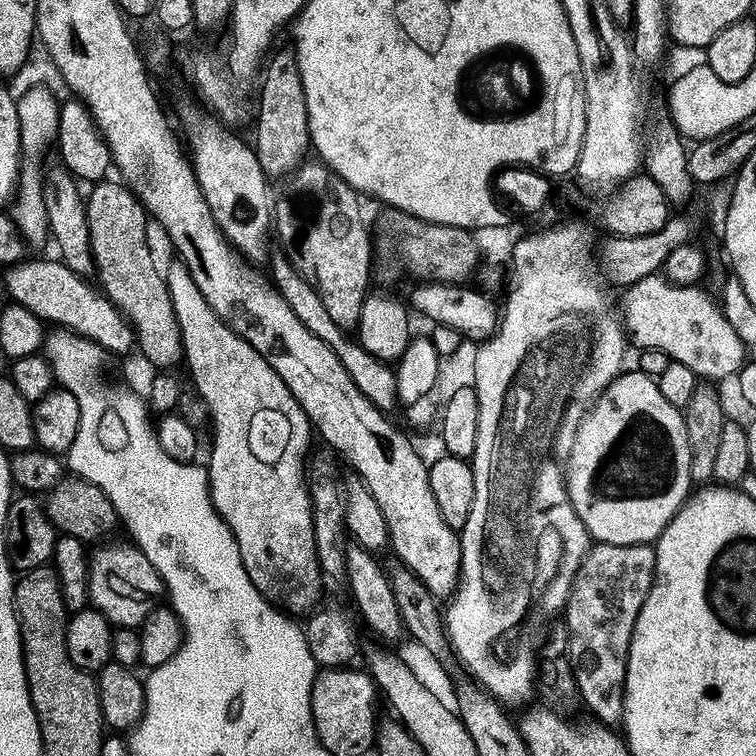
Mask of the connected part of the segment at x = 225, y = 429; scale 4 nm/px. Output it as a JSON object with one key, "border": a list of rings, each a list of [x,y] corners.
{"border":[[[183,262],[175,263],[166,268],[168,293],[172,299],[174,314],[176,315],[176,321],[180,327],[180,335],[184,342],[184,360],[186,365],[188,364],[189,370],[192,371],[192,380],[196,383],[196,392],[204,399],[204,404],[208,407],[208,416],[212,419],[212,453],[209,454],[208,460],[206,459],[208,494],[212,497],[212,504],[216,507],[216,513],[224,520],[224,524],[230,530],[230,534],[234,534],[234,542],[238,546],[238,554],[242,558],[242,566],[246,570],[246,574],[250,574],[250,582],[254,582],[256,589],[268,599],[269,604],[279,606],[285,613],[311,613],[321,603],[320,595],[323,594],[324,583],[326,583],[326,577],[320,571],[320,563],[316,553],[312,499],[308,493],[308,482],[306,479],[306,457],[309,455],[308,443],[311,442],[312,436],[314,440],[314,429],[308,423],[308,416],[302,410],[302,406],[298,406],[294,394],[290,394],[286,382],[282,382],[282,378],[278,378],[278,374],[272,369],[270,362],[266,362],[266,358],[262,358],[262,354],[258,354],[258,350],[254,350],[254,346],[250,346],[250,342],[246,342],[238,333],[230,330],[218,319],[214,314],[214,310],[210,310],[206,298],[202,298],[202,290],[198,290],[198,286],[194,286],[194,278],[190,278],[188,267]]]}

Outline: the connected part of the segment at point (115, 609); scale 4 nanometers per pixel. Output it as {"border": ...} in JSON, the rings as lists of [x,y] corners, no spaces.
{"border":[[[104,542],[91,553],[90,590],[88,599],[91,607],[99,610],[116,628],[139,629],[140,623],[161,603],[165,595],[164,580],[154,570],[150,558],[142,554],[135,543],[112,544]]]}

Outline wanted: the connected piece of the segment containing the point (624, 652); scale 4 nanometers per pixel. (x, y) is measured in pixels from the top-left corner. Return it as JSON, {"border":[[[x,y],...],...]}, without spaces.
{"border":[[[593,543],[582,558],[580,569],[572,583],[568,602],[562,613],[568,630],[568,660],[580,691],[583,707],[593,712],[601,724],[616,726],[624,719],[624,687],[630,642],[638,614],[650,594],[656,579],[656,549],[652,544],[601,544]]]}

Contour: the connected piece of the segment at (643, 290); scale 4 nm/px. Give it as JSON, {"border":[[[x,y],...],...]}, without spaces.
{"border":[[[655,274],[653,276],[648,276],[642,278],[641,281],[634,282],[632,285],[626,288],[624,300],[622,296],[622,319],[624,322],[624,327],[626,329],[627,335],[637,344],[637,349],[643,350],[646,348],[657,348],[662,350],[662,354],[668,356],[669,361],[677,360],[682,362],[682,366],[690,366],[690,370],[694,370],[694,374],[697,378],[703,378],[708,382],[719,382],[718,380],[724,380],[727,376],[730,378],[735,377],[740,369],[746,363],[746,357],[744,357],[744,352],[746,353],[746,345],[738,338],[738,334],[734,334],[734,326],[730,326],[730,322],[726,322],[724,317],[724,309],[719,303],[716,304],[712,301],[712,296],[708,292],[703,292],[703,287],[700,286],[678,286],[677,284],[670,283],[663,274]]]}

